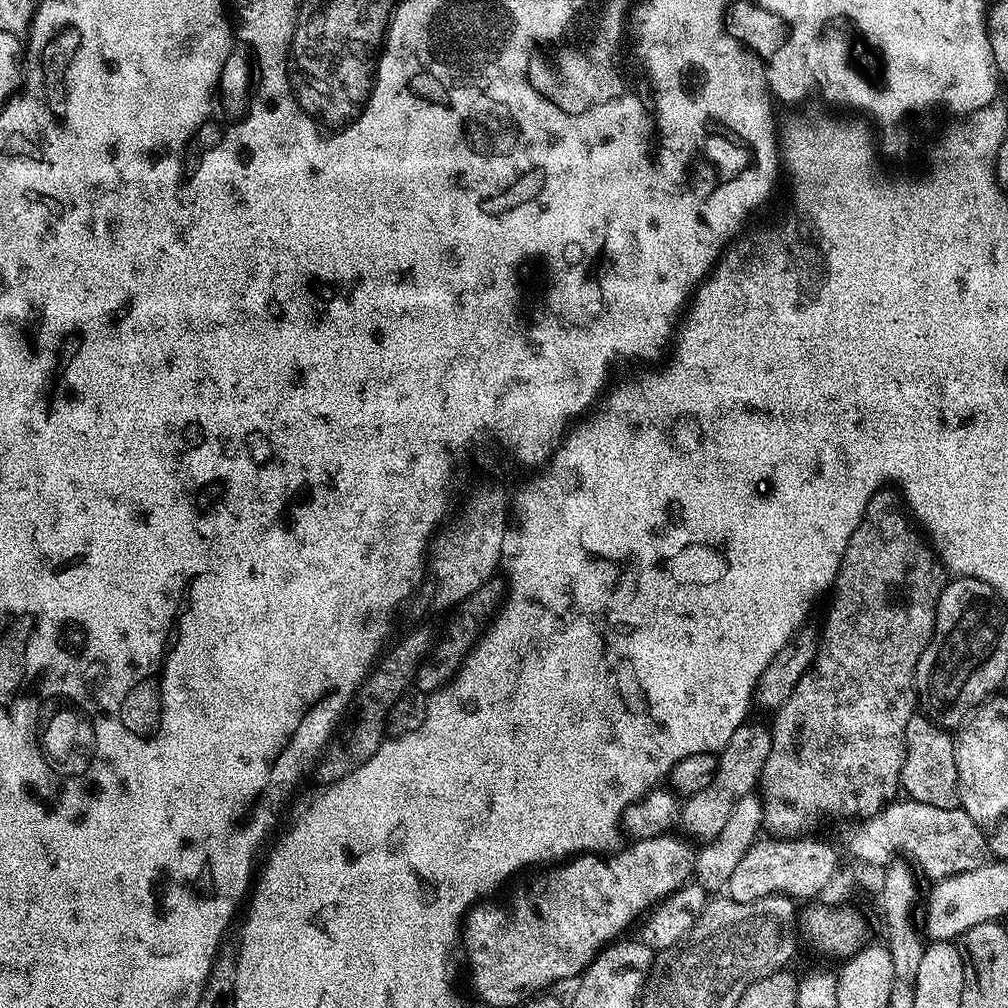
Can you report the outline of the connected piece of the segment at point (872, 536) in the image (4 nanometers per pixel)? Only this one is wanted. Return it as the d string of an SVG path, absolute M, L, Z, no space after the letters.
M881 486L870 498L864 511L864 517L861 518L860 525L856 527L854 534L848 539L844 559L840 562L840 575L834 588L836 593L832 596L832 605L829 606L828 617L824 620L824 632L822 628L822 635L818 640L816 660L806 670L806 674L802 674L798 686L794 686L794 694L790 694L790 698L786 698L782 707L775 709L773 716L776 717L770 720L772 745L770 746L770 758L766 758L762 777L764 823L767 831L772 831L769 833L799 833L796 831L807 822L808 816L816 816L819 812L829 812L832 816L867 818L873 816L875 812L880 812L881 809L897 799L900 788L900 770L904 761L906 722L910 722L910 718L918 708L916 667L926 646L932 641L932 631L936 625L936 607L946 583L946 569L943 560L934 551L933 545L917 531L913 521L903 511L901 511L902 513L896 512L899 508L902 508L902 496L895 487Z

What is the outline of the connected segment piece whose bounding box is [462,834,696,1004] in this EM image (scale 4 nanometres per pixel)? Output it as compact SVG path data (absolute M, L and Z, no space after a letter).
M665 834L646 838L645 840L636 840L632 845L621 847L611 858L601 858L596 854L581 854L575 858L569 859L561 866L556 866L549 876L544 876L541 880L536 880L529 886L525 892L520 892L512 900L512 917L504 920L504 916L498 908L484 908L485 906L473 907L472 911L466 917L466 923L462 928L462 948L468 951L468 960L473 964L472 982L476 986L476 992L488 1004L512 1004L519 996L527 997L529 994L539 993L547 984L556 984L559 980L568 980L571 976L577 977L581 970L587 965L588 961L605 947L610 941L621 935L620 932L628 923L631 922L632 916L645 913L651 906L660 902L663 898L676 892L677 889L684 887L689 883L696 866L696 852L687 844L687 839L679 840L676 834Z

